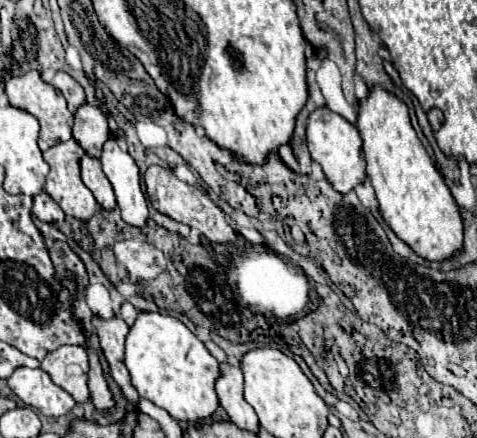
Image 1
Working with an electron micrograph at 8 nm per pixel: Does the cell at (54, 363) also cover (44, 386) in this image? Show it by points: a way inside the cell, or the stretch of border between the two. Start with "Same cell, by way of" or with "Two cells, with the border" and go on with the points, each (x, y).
Two cells, with the border (40, 367), (49, 374), (51, 380), (57, 386), (61, 386), (63, 390), (66, 390), (73, 397), (75, 403)

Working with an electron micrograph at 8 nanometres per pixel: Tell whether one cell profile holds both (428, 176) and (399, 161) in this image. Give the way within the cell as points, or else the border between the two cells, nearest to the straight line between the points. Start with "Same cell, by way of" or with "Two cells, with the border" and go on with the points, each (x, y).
Same cell, by way of (418, 169)

